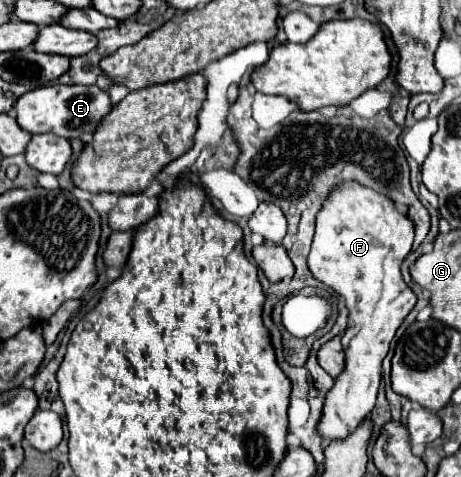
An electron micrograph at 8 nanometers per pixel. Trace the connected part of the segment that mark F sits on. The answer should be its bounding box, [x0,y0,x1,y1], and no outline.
[309,181,417,443]

